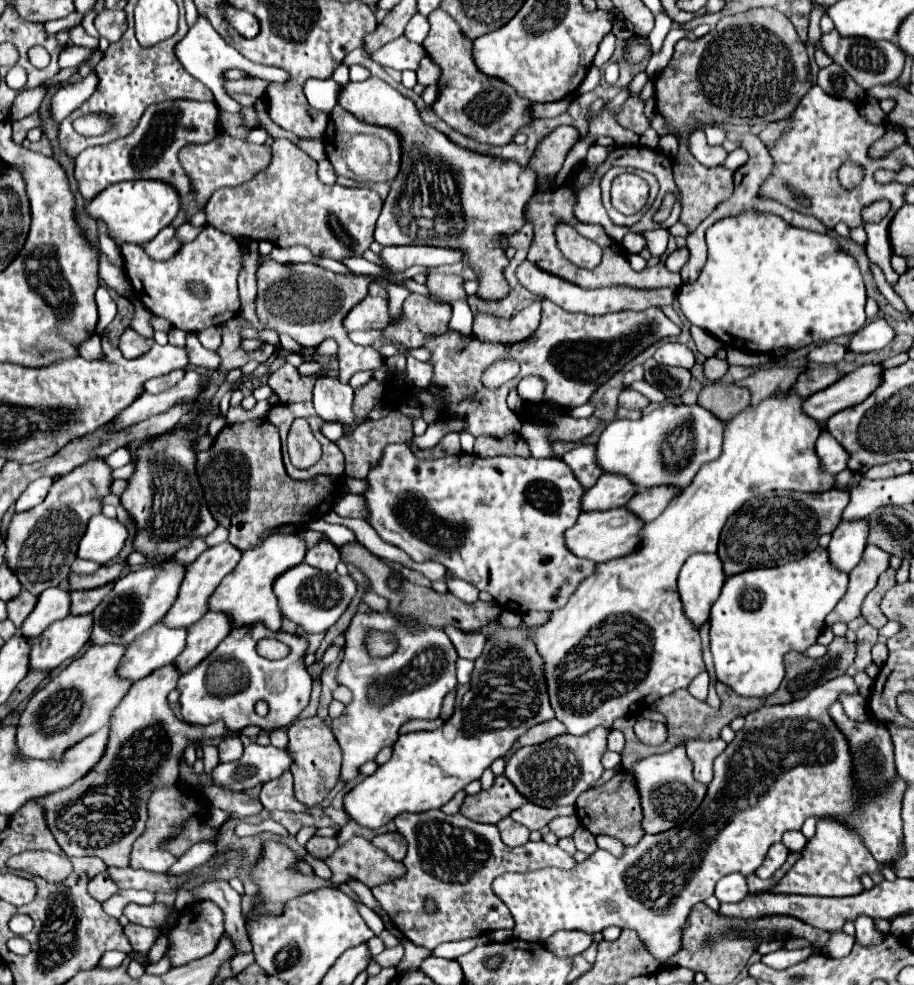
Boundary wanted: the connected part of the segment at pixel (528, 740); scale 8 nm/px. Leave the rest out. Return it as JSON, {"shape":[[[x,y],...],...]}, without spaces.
{"shape":[[[553,718],[553,720],[547,720],[543,724],[531,728],[517,742],[519,742],[519,746],[533,746],[533,744],[541,744],[541,742],[545,742],[549,738],[555,738],[555,736],[559,736],[563,732],[565,732],[565,726],[557,718]]]}

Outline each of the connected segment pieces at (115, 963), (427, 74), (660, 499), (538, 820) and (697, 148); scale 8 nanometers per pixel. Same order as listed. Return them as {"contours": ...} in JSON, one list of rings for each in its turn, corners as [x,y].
{"contours":[[[[107,951],[103,956],[101,956],[101,960],[99,960],[99,968],[116,968],[119,967],[123,960],[125,959],[126,954],[121,951]]],[[[423,58],[417,68],[419,84],[437,84],[439,82],[439,66],[431,58]]],[[[669,486],[649,488],[643,492],[637,492],[625,506],[629,508],[629,512],[635,512],[635,516],[639,516],[639,520],[647,524],[667,508],[673,496],[675,496],[675,490]]],[[[523,804],[523,808],[517,808],[515,812],[511,812],[511,818],[523,826],[527,826],[529,830],[539,830],[543,828],[551,818],[555,816],[571,816],[575,814],[573,806],[555,806],[555,808],[539,808],[537,804]]],[[[697,130],[697,132],[691,134],[689,148],[691,148],[691,154],[703,166],[721,166],[727,160],[727,150],[723,146],[709,146],[703,130]]]]}

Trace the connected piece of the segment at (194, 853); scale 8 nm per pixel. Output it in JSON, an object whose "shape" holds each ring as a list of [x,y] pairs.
{"shape":[[[195,844],[195,848],[189,848],[189,854],[187,858],[179,858],[171,868],[169,872],[175,874],[175,872],[187,872],[187,870],[193,870],[195,866],[207,862],[209,858],[215,856],[215,844]]]}

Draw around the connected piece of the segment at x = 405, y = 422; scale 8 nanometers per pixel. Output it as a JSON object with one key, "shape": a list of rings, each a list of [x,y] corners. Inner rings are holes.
{"shape":[[[391,410],[385,418],[381,420],[365,420],[351,436],[343,436],[337,446],[345,456],[345,476],[349,478],[365,478],[367,472],[371,468],[375,468],[375,464],[379,464],[379,460],[383,458],[383,448],[387,444],[393,442],[409,442],[413,438],[413,420],[399,412],[399,410]]]}

